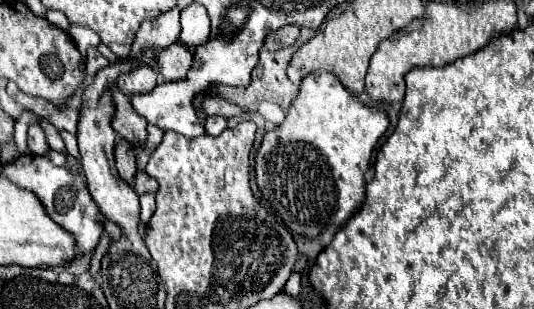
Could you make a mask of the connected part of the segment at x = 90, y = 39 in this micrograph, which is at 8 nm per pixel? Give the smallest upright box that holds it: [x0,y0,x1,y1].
[67,24,99,56]

